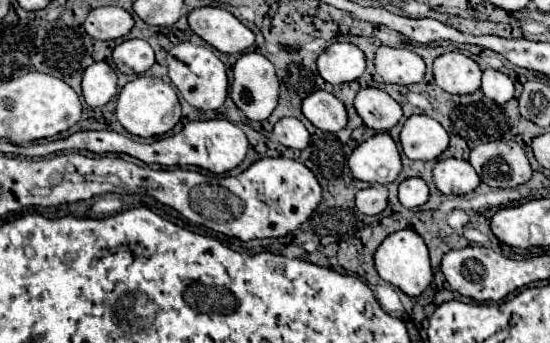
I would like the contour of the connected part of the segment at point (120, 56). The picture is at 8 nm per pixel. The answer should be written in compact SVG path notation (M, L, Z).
M124 40L114 48L112 58L122 74L142 74L156 62L154 50L146 40Z

